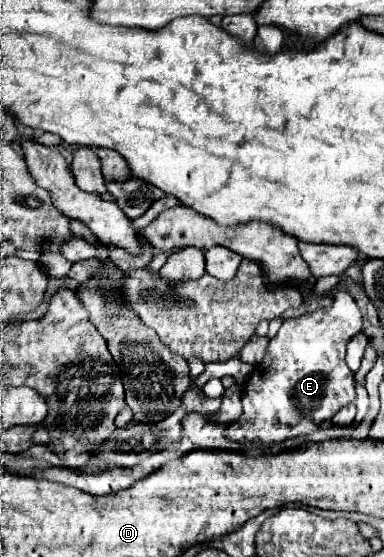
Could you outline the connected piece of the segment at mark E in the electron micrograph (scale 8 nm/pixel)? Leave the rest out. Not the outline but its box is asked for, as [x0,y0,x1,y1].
[224,289,362,447]

